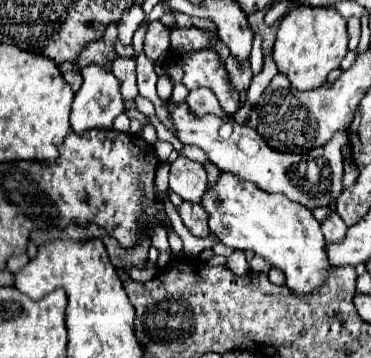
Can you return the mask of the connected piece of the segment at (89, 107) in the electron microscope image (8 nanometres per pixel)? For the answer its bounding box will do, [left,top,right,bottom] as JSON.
[71,65,125,135]

